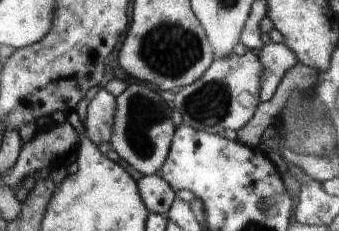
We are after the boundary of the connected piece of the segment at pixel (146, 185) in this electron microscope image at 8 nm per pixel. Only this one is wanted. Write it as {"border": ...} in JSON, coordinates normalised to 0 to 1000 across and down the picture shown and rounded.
{"border":[[[469,749],[419,762],[404,784],[404,814],[434,909],[451,926],[490,931],[519,853],[516,827]]]}

